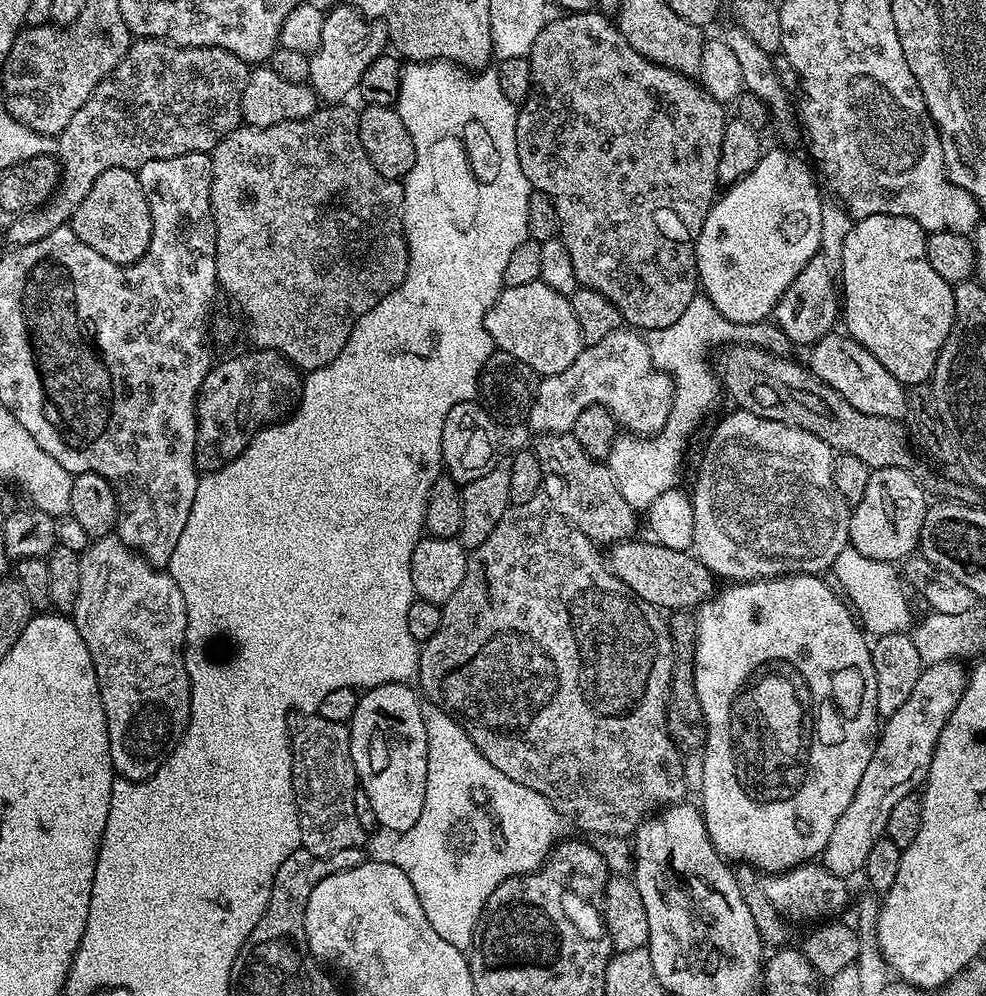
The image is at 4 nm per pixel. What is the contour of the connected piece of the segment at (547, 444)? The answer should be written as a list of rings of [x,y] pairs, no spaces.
[[[571,432],[544,434],[537,440],[540,441],[534,445],[534,451],[544,471],[542,492],[545,497],[548,495],[548,500],[552,503],[553,510],[556,511],[553,513],[559,519],[571,524],[572,527],[589,536],[593,542],[600,546],[619,544],[621,540],[631,540],[637,535],[637,509],[632,508],[630,502],[626,502],[626,498],[622,498],[616,485],[616,479],[612,477],[607,463],[587,456],[582,450],[582,446],[578,446],[578,438],[574,438]]]

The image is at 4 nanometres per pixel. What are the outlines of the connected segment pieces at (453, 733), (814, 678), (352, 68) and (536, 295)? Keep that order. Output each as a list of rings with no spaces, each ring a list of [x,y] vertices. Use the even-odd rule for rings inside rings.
[[[431,702],[425,703],[422,711],[428,739],[426,802],[418,822],[414,822],[410,830],[399,833],[394,863],[410,878],[410,886],[414,886],[418,902],[422,902],[422,910],[426,910],[430,926],[434,926],[450,946],[468,950],[490,894],[510,878],[539,870],[565,835],[566,820],[538,790],[530,790],[530,786],[506,778],[498,766],[490,766],[456,717]]]
[[[816,574],[732,582],[724,586],[728,588],[721,587],[707,604],[701,604],[696,616],[693,686],[698,702],[701,703],[703,725],[707,731],[702,749],[702,788],[698,792],[704,813],[704,825],[710,834],[710,842],[725,860],[751,864],[764,874],[788,872],[799,864],[815,861],[823,853],[824,847],[830,842],[830,834],[834,834],[838,818],[854,798],[858,784],[862,781],[862,774],[866,774],[866,766],[870,766],[872,752],[876,749],[880,711],[870,640],[865,629],[858,623],[853,609],[845,603],[841,593],[829,584]]]
[[[330,8],[322,22],[322,42],[311,53],[308,62],[307,83],[311,84],[321,101],[347,101],[347,96],[359,89],[362,74],[366,74],[366,66],[382,55],[388,43],[388,32],[383,24],[369,20],[354,8]]]
[[[539,279],[526,282],[526,286],[504,288],[494,306],[488,310],[484,329],[490,334],[493,345],[499,351],[514,354],[518,362],[526,362],[526,366],[533,368],[542,378],[562,374],[562,370],[566,370],[566,366],[570,366],[570,362],[574,362],[574,358],[578,358],[578,354],[586,346],[582,330],[578,326],[578,318],[574,318],[571,299],[558,294],[558,290],[546,286]]]

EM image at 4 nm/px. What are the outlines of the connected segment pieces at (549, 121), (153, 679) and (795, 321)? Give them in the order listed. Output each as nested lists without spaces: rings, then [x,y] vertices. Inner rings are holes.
[[[599,10],[590,12],[570,12],[560,14],[557,20],[549,19],[544,28],[534,38],[534,46],[528,51],[528,65],[532,75],[530,94],[519,105],[516,114],[516,149],[522,174],[526,174],[529,185],[535,191],[546,194],[554,202],[554,214],[558,214],[560,231],[558,238],[570,253],[574,265],[577,285],[581,288],[598,290],[614,306],[618,306],[620,319],[629,329],[643,330],[645,333],[674,326],[686,306],[698,295],[696,274],[696,239],[706,222],[706,214],[712,208],[712,201],[718,195],[718,158],[722,150],[722,134],[726,123],[725,105],[711,97],[693,77],[683,76],[672,68],[663,68],[650,62],[626,42],[626,38],[615,23]]]
[[[115,534],[93,539],[89,543],[88,549],[82,553],[80,565],[82,566],[82,582],[78,582],[78,602],[74,609],[74,619],[78,634],[82,634],[82,642],[86,642],[86,650],[90,650],[90,658],[96,667],[102,706],[108,719],[112,767],[115,775],[125,780],[149,780],[168,761],[168,756],[184,737],[184,731],[190,718],[190,682],[184,665],[184,635],[186,634],[188,615],[182,598],[182,590],[178,590],[174,578],[169,576],[167,571],[146,562],[146,558],[142,558],[134,549],[122,543],[120,537]]]
[[[817,254],[802,266],[802,270],[786,286],[782,298],[778,298],[774,313],[774,324],[786,334],[793,346],[811,346],[817,344],[823,336],[829,335],[832,328],[838,324],[842,312],[842,296],[838,291],[838,276],[834,271],[833,261],[827,260],[822,254]]]

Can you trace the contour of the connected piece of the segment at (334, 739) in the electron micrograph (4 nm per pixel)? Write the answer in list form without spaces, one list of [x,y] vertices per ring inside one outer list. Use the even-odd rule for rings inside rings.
[[[312,714],[291,737],[293,758],[293,792],[300,813],[303,851],[315,856],[329,856],[342,850],[361,847],[365,842],[364,827],[354,814],[354,794],[358,790],[356,767],[350,754],[348,724],[330,722]]]

